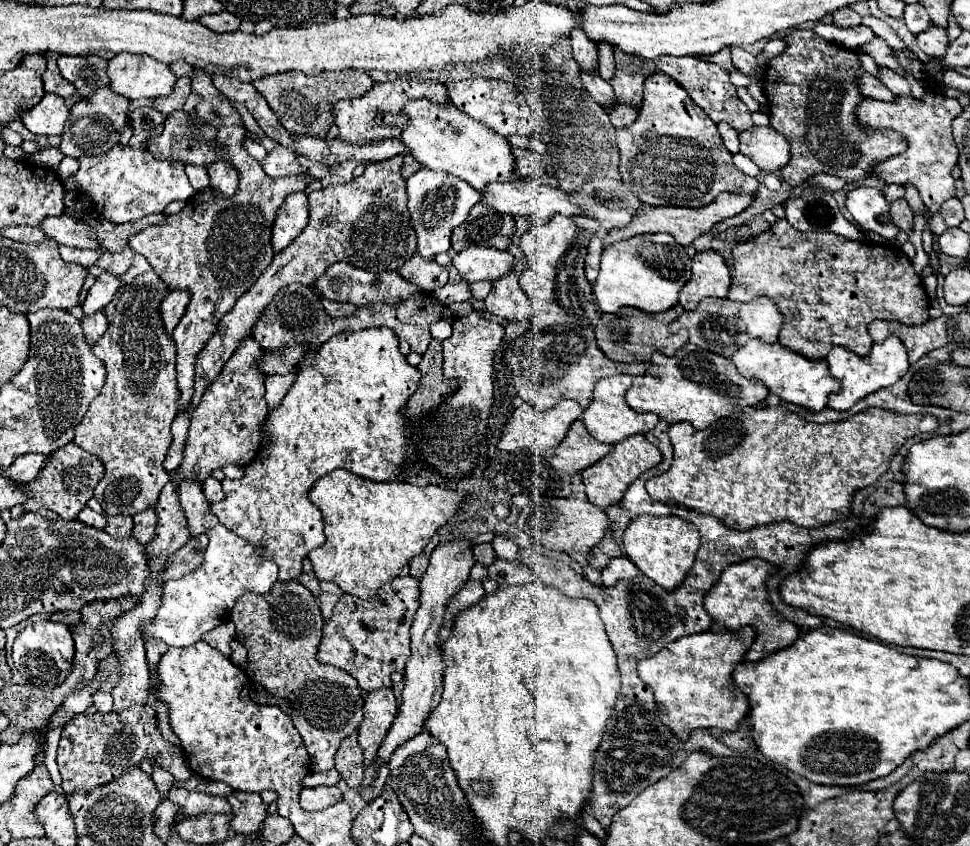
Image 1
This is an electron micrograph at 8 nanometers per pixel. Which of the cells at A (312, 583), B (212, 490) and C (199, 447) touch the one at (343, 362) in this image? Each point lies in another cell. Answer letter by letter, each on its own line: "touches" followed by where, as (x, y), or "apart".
A: touches (301, 568)
B: touches (224, 494)
C: touches (255, 458)

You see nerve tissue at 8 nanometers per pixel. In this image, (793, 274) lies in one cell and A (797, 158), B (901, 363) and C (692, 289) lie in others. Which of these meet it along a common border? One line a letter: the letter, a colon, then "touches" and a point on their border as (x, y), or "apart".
A: apart
B: touches (849, 350)
C: touches (730, 282)

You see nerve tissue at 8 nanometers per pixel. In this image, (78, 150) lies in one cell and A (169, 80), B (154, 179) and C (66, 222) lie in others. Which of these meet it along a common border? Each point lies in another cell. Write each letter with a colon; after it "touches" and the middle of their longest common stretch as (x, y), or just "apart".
A: touches (118, 93)
B: touches (101, 154)
C: apart

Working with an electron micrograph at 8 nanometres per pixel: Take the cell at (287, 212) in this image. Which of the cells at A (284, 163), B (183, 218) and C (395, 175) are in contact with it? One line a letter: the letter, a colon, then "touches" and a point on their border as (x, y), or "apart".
A: apart
B: touches (275, 218)
C: touches (302, 229)

